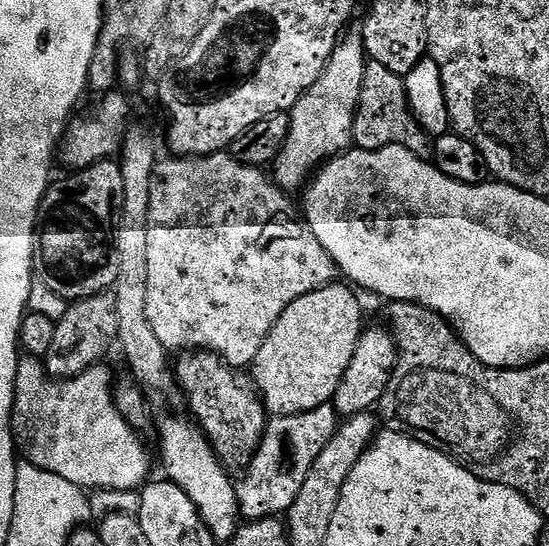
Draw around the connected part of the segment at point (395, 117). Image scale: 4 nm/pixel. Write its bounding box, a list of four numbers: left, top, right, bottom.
[351,61,433,159]

